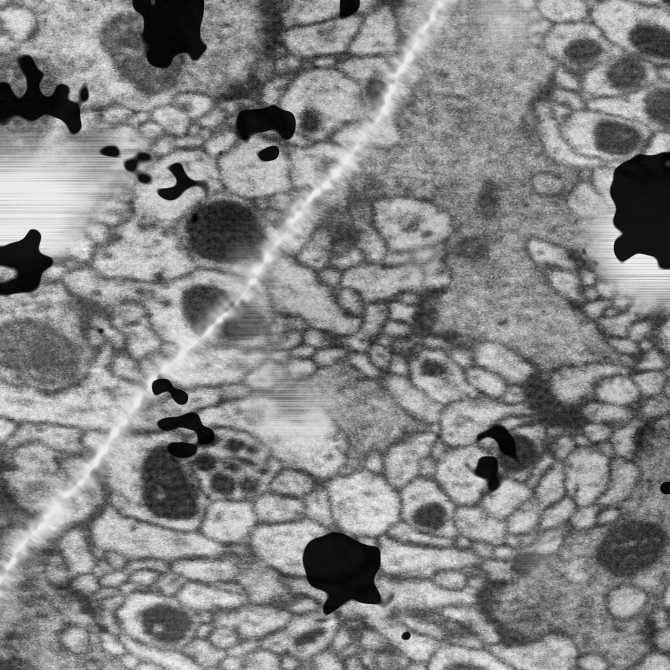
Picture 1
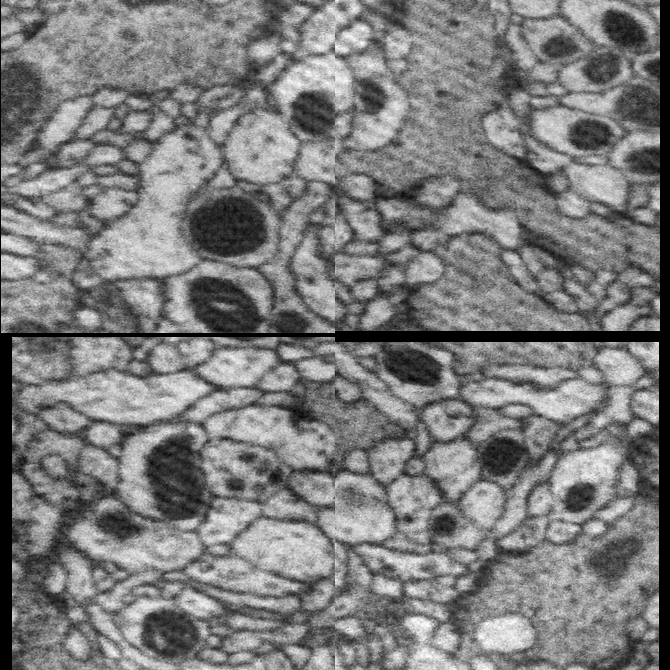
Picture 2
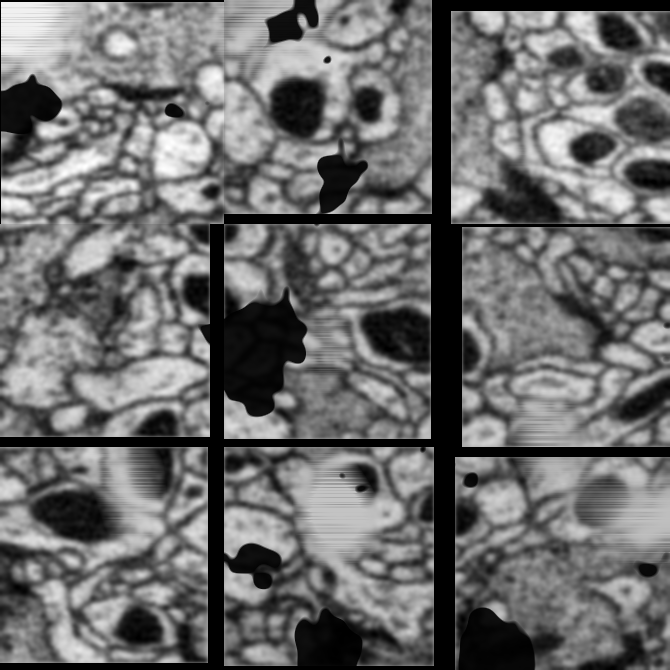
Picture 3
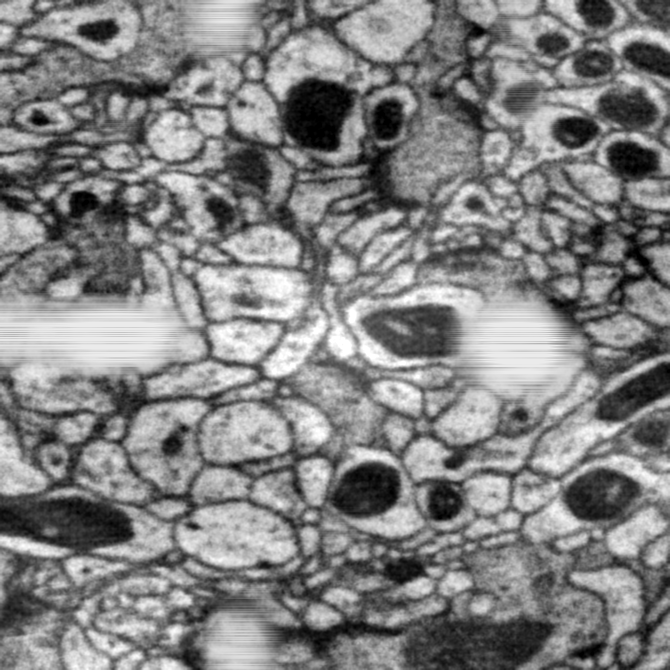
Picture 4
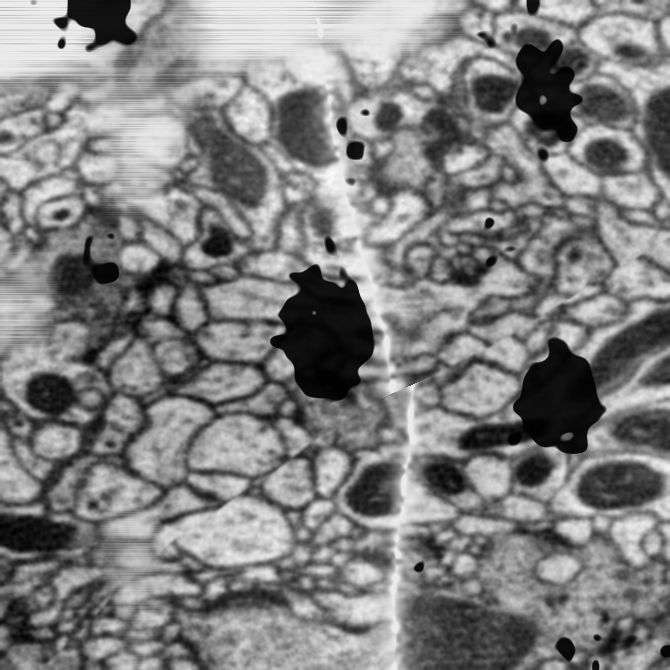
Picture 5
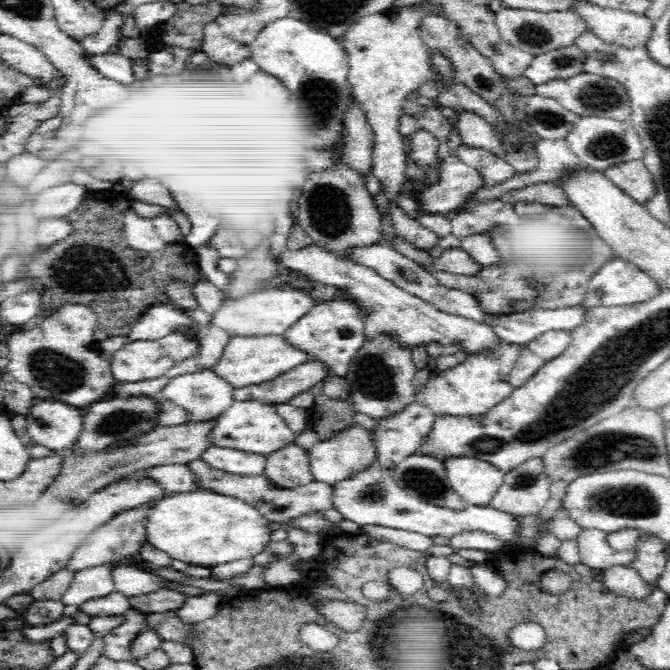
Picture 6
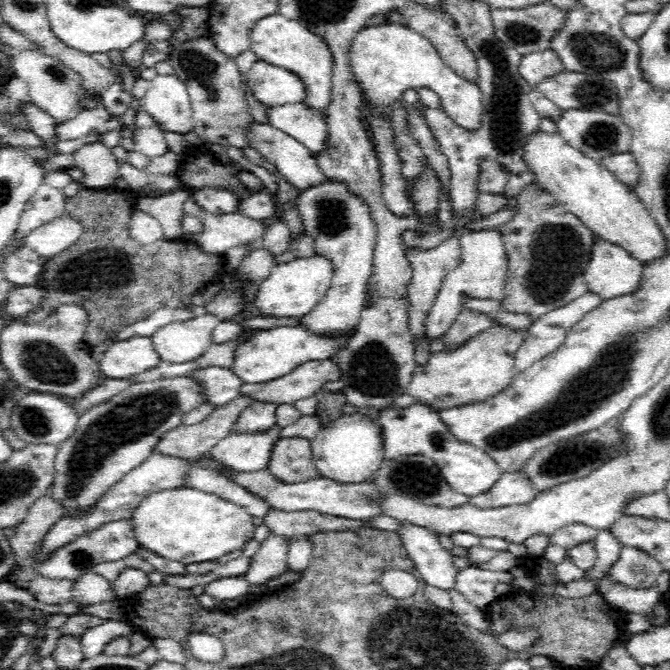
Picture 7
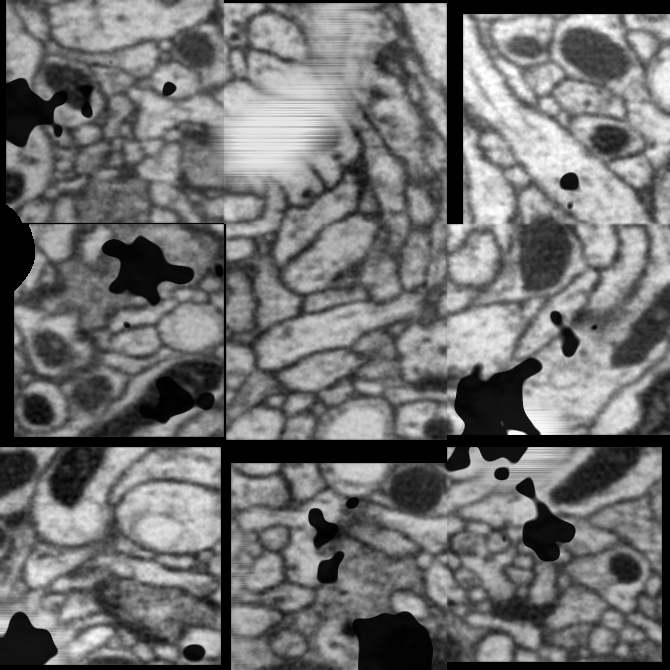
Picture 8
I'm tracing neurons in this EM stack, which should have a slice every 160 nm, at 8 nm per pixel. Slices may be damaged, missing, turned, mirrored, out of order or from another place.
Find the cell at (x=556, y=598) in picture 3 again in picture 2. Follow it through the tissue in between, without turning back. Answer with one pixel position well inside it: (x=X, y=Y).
(x=581, y=594)

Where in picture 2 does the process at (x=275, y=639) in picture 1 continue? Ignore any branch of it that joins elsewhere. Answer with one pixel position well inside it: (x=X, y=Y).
(x=357, y=597)

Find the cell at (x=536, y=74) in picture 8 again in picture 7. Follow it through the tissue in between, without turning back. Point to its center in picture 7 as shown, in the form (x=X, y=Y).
(x=536, y=67)

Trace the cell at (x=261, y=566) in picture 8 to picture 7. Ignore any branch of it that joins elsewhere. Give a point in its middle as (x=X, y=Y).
(x=273, y=561)

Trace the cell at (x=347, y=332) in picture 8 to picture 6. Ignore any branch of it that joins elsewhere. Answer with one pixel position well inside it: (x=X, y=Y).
(x=248, y=361)

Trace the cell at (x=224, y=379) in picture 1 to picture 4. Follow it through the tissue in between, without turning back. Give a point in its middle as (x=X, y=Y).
(x=239, y=342)

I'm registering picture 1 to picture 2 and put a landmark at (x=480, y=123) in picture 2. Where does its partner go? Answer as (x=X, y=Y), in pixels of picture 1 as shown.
(x=494, y=123)

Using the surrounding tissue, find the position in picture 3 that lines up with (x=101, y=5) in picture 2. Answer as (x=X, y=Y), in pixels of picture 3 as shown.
(x=101, y=10)

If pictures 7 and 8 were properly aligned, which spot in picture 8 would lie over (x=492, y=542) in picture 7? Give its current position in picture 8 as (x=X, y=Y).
(x=484, y=534)

